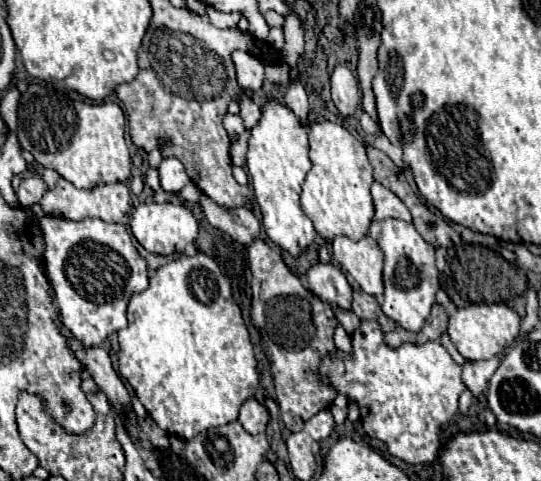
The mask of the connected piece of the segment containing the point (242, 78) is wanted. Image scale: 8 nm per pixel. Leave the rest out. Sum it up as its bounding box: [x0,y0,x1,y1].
[231,50,263,92]

